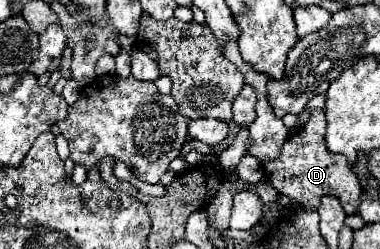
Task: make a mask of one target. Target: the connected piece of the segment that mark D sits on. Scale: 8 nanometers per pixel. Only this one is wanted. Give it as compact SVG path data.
M323 108L311 110L309 122L293 136L285 140L277 158L261 162L265 170L265 178L273 184L273 188L287 196L291 202L297 202L305 208L315 210L321 202L321 196L335 196L345 214L357 214L361 200L361 182L355 172L349 168L349 162L341 154L333 154L325 146L325 112Z

